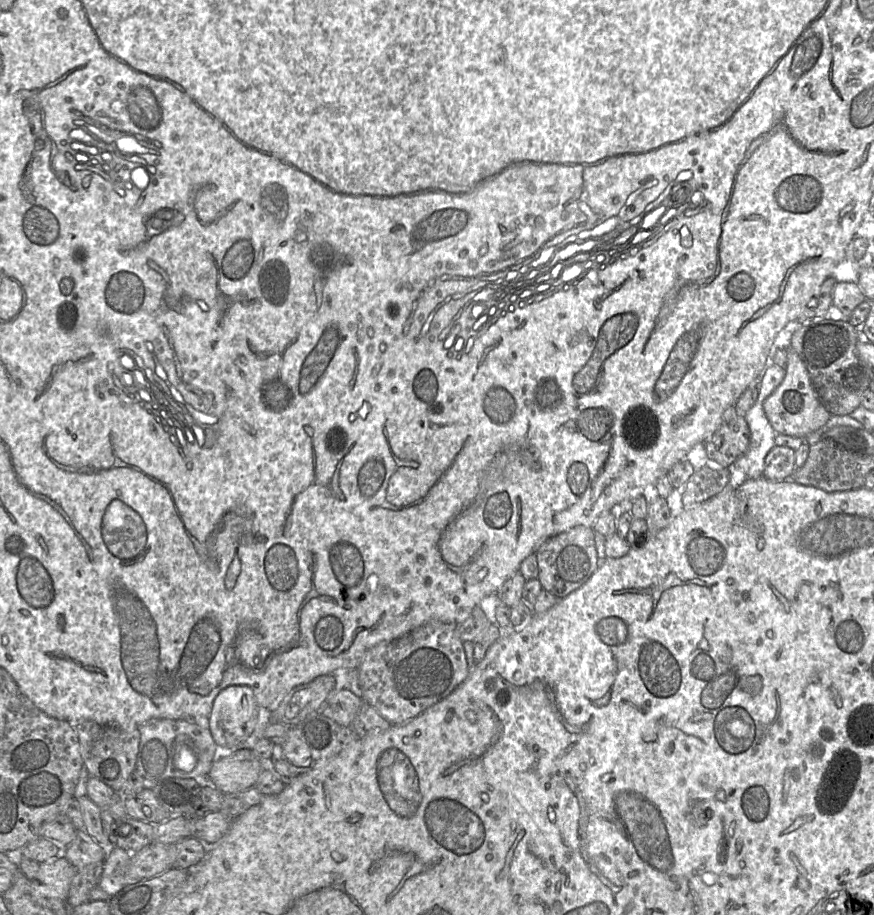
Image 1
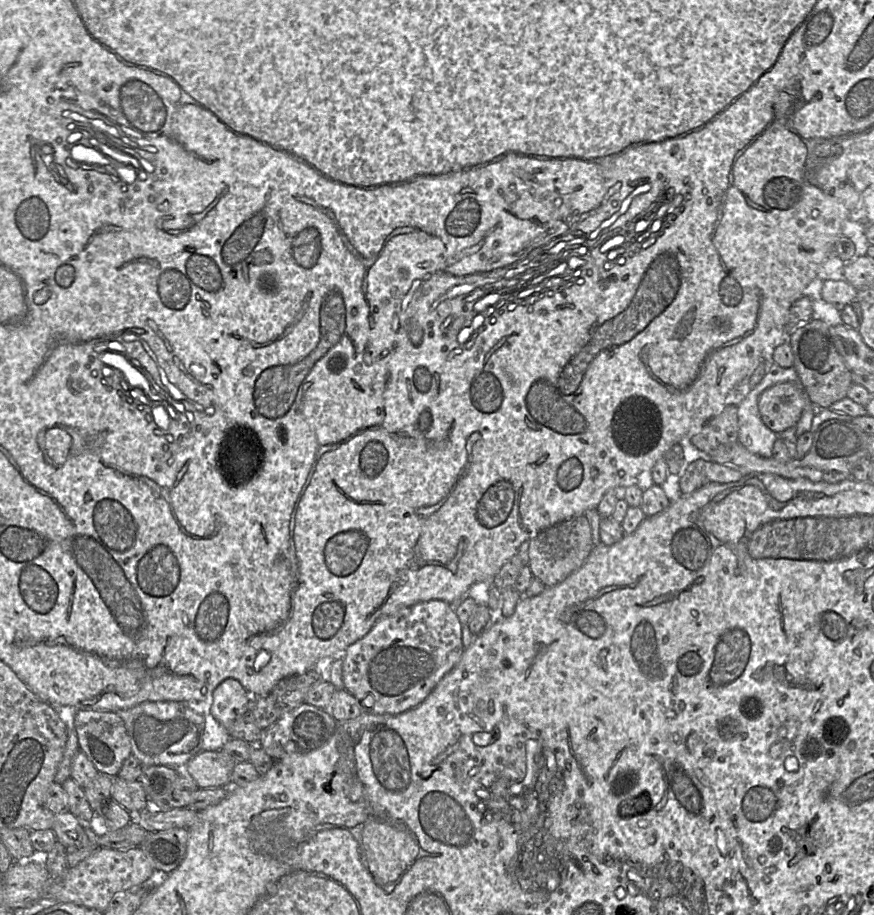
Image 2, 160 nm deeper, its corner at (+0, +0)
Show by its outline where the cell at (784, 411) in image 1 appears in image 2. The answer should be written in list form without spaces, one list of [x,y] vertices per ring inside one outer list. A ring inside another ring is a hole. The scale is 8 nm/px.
[[[783,382],[764,390],[758,400],[763,423],[775,433],[794,426],[809,398],[800,384]]]

